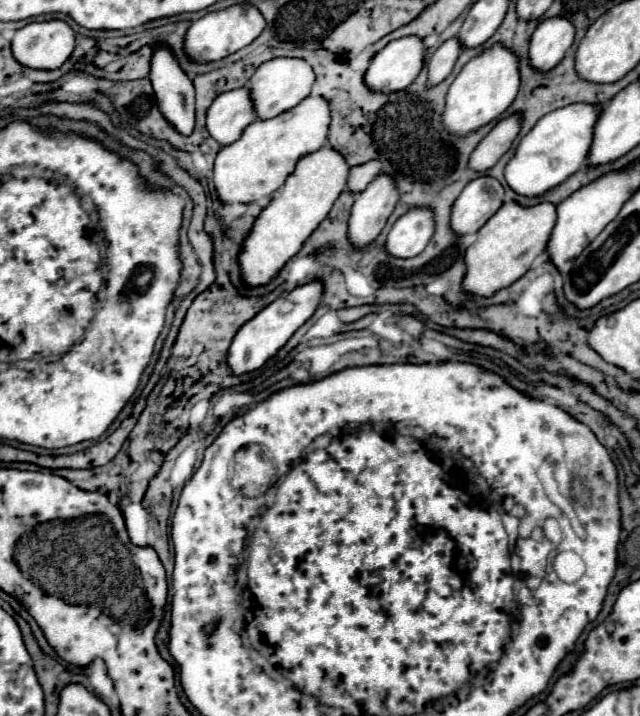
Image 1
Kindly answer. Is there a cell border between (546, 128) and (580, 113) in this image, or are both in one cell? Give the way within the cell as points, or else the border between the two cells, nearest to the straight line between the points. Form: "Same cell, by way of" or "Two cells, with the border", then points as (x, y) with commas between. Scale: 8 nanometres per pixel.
Same cell, by way of (564, 119)

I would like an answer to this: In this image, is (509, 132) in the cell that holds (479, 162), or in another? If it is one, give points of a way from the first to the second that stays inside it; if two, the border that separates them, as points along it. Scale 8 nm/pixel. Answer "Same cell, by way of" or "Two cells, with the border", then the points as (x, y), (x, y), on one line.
Same cell, by way of (490, 142)

